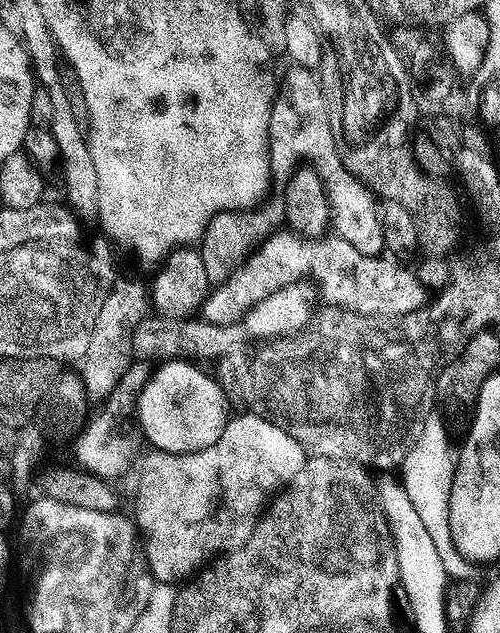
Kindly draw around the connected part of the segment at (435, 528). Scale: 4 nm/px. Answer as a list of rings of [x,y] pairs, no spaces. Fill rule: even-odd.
[[[434,414],[425,419],[425,425],[419,438],[399,465],[399,479],[406,488],[416,513],[423,521],[428,536],[431,537],[432,544],[436,547],[436,552],[440,555],[448,579],[474,578],[479,572],[478,565],[463,558],[463,554],[459,554],[459,550],[455,550],[455,538],[451,538],[449,499],[455,467],[455,452],[454,449],[449,449],[449,432],[445,429],[445,424],[439,416]]]

